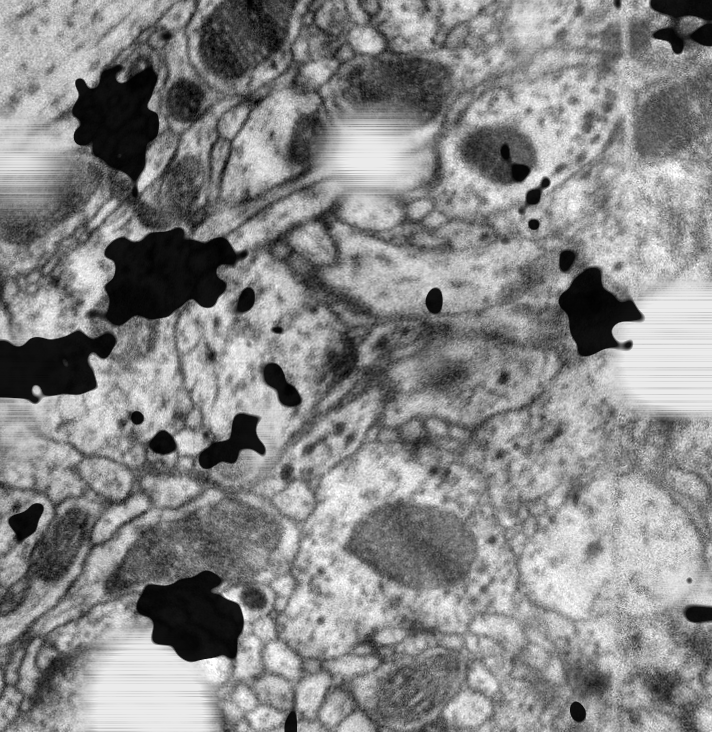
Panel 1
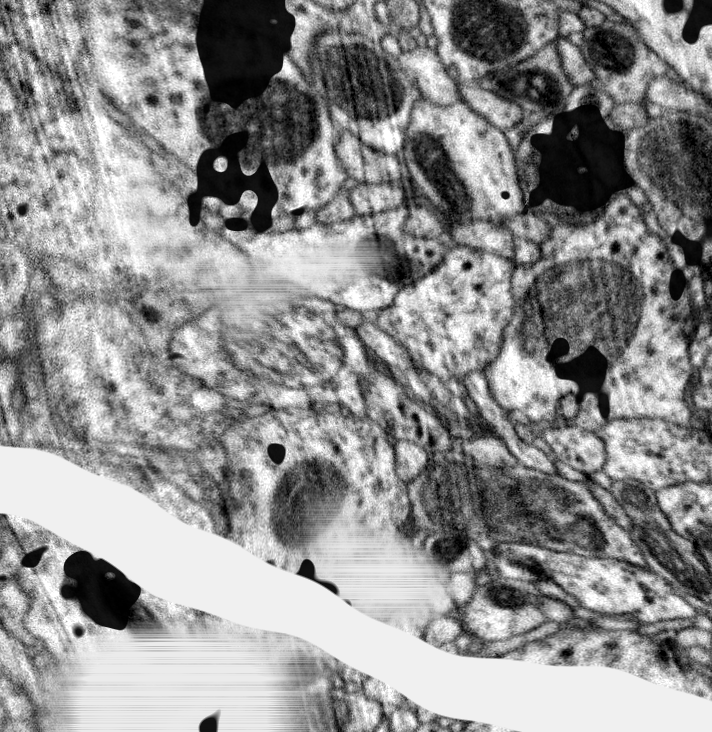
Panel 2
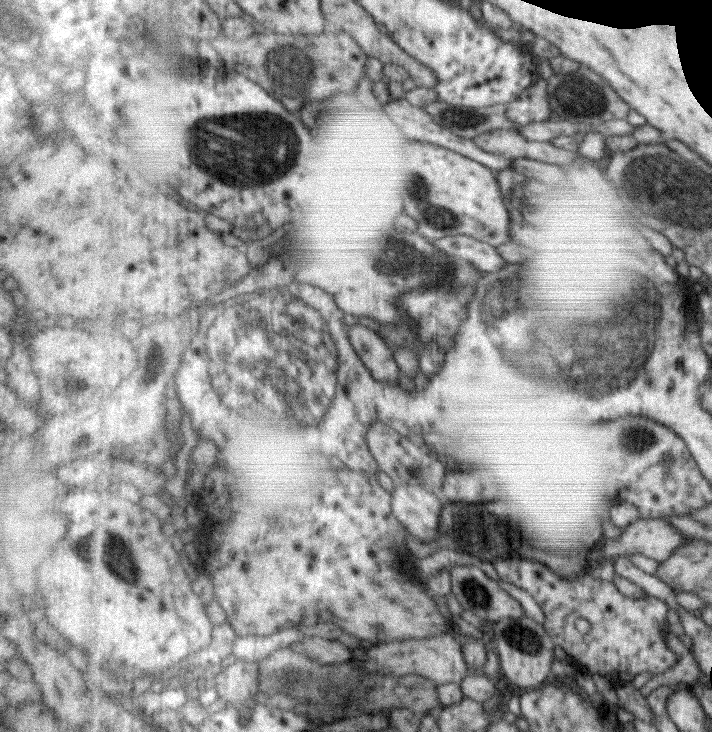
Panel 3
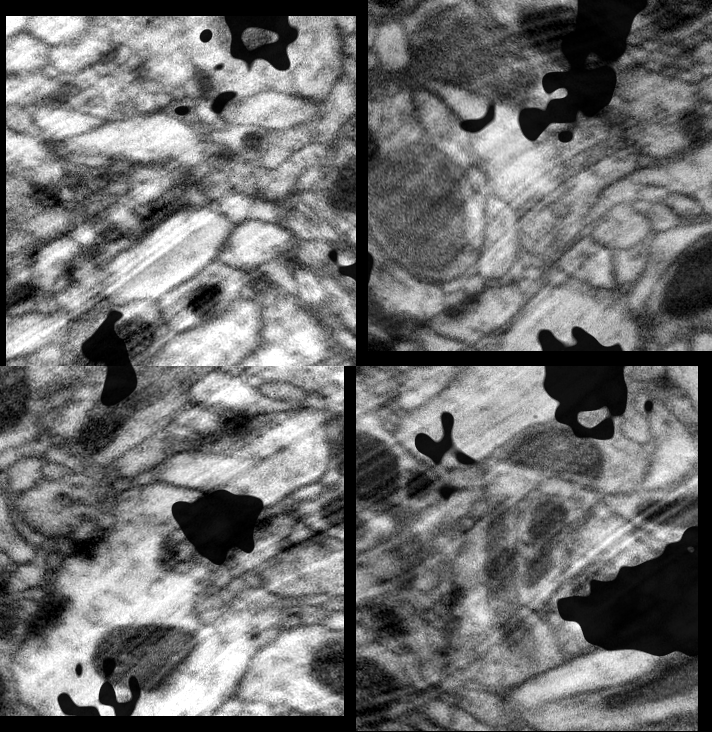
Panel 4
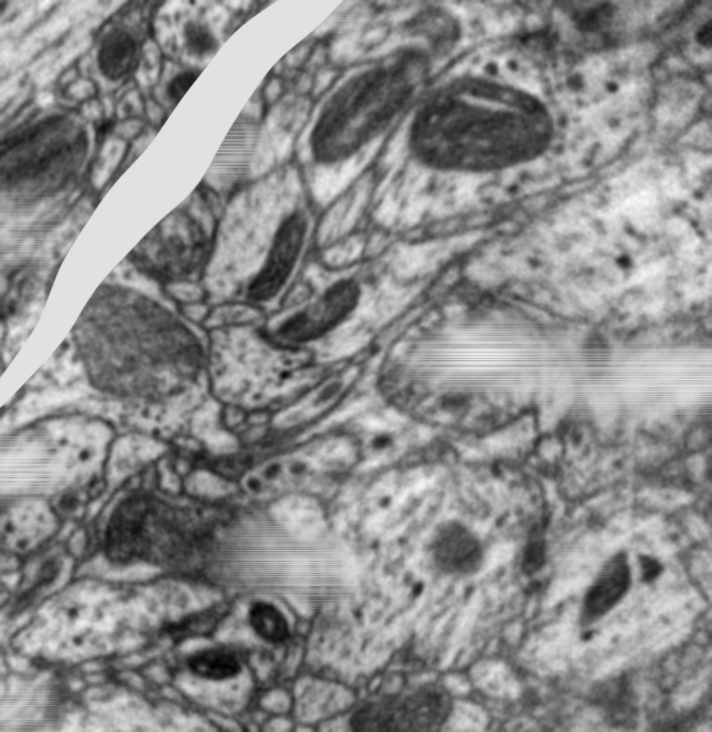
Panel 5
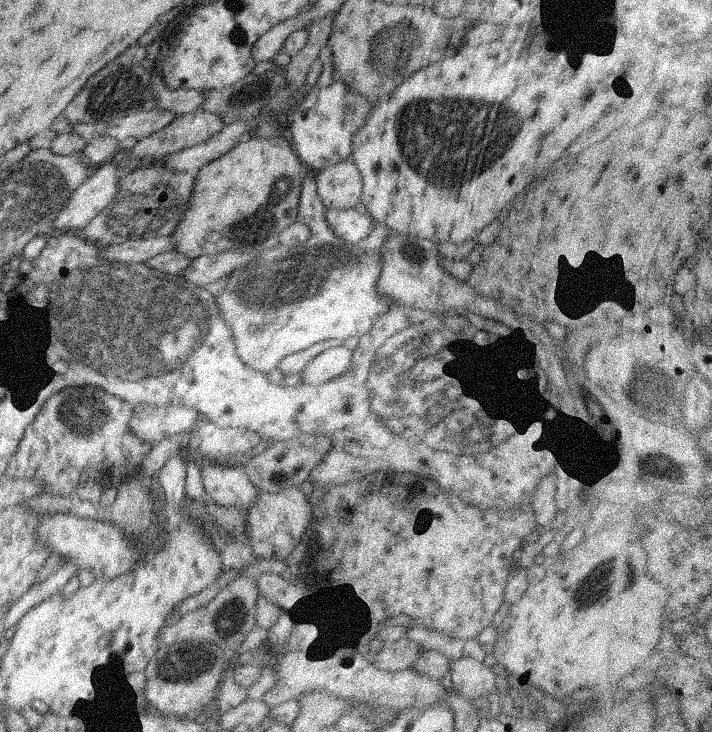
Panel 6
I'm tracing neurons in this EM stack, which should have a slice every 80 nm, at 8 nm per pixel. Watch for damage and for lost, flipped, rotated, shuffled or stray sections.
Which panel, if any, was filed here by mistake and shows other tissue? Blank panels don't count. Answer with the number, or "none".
4

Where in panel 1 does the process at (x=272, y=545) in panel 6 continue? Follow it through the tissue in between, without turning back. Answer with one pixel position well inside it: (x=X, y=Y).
(x=296, y=503)

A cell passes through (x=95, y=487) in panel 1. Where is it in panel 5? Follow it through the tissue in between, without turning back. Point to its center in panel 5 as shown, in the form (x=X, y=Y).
(x=128, y=455)

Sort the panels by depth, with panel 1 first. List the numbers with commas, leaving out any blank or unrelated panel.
1, 2, 5, 3, 6

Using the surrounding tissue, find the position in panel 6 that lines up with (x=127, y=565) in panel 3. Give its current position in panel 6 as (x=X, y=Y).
(x=588, y=588)

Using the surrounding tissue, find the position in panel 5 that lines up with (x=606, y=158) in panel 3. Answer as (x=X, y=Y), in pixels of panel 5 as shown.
(x=96, y=128)

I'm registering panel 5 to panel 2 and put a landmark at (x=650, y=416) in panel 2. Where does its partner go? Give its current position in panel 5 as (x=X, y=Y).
(x=56, y=414)

